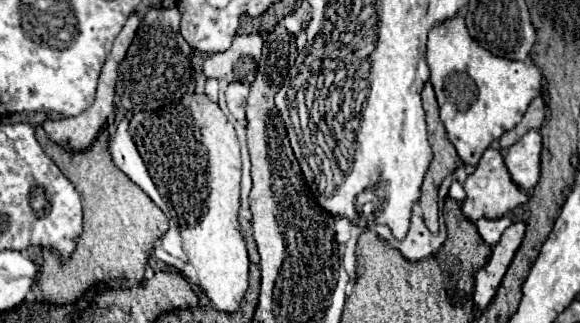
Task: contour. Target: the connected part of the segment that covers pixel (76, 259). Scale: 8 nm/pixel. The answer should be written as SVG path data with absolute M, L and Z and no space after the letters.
M41 124L35 126L35 136L83 198L83 234L77 238L77 248L67 260L61 260L49 248L29 246L25 250L39 268L39 276L33 286L37 300L67 304L75 302L87 288L107 284L113 279L129 278L141 282L153 242L167 232L167 218L137 184L117 170L109 154L109 132L101 130L95 142L81 152L69 152L49 140Z

